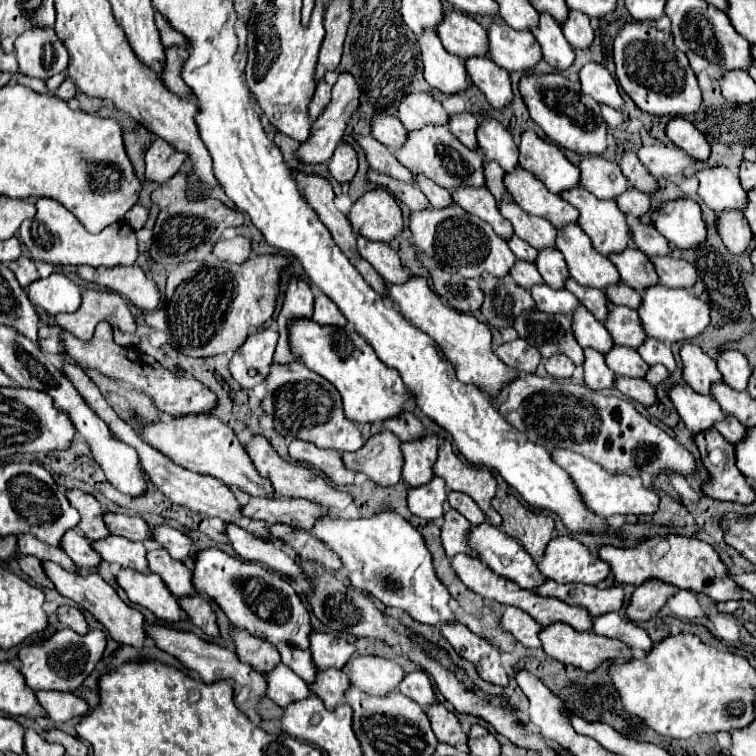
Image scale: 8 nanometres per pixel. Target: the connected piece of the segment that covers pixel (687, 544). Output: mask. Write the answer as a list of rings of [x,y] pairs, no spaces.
[[[656,535],[640,541],[636,547],[612,547],[602,545],[598,549],[598,557],[606,563],[610,563],[612,575],[618,583],[630,583],[640,585],[646,579],[662,579],[666,583],[676,585],[678,589],[692,589],[696,593],[706,593],[712,601],[730,601],[730,599],[748,599],[748,593],[740,589],[734,581],[726,577],[728,567],[720,561],[718,553],[712,545],[688,539],[682,535]]]

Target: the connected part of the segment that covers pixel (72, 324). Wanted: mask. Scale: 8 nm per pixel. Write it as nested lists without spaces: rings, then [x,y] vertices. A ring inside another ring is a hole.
[[[84,289],[82,291],[82,305],[78,307],[78,311],[74,313],[58,313],[56,315],[56,325],[60,325],[62,329],[70,331],[74,337],[78,337],[80,341],[90,341],[96,323],[100,321],[108,321],[116,333],[116,343],[124,345],[124,347],[138,347],[138,343],[142,341],[142,337],[136,333],[136,323],[132,313],[128,311],[128,305],[124,303],[124,299],[116,293],[108,293],[108,291],[92,291],[92,289]]]

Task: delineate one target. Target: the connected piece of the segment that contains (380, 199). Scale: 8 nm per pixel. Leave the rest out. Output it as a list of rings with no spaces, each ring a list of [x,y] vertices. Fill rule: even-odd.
[[[386,189],[364,193],[350,209],[348,221],[370,241],[388,243],[402,233],[404,217],[396,199]]]

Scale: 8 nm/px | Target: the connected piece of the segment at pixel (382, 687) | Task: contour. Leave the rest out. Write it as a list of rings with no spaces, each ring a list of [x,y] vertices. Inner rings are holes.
[[[354,655],[344,667],[350,683],[368,695],[382,697],[398,689],[404,671],[390,659],[374,655]]]

